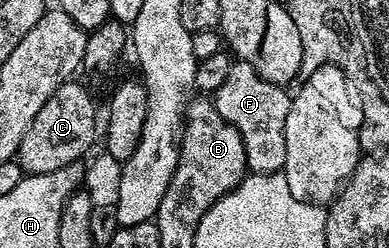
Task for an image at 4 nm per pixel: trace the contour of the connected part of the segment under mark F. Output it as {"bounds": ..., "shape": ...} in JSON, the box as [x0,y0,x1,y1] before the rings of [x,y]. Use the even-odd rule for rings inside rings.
{"bounds":[213,60,291,176],"shape":[[[239,60],[232,63],[229,70],[229,78],[213,93],[213,103],[217,114],[225,118],[225,122],[232,124],[241,134],[243,145],[245,146],[245,158],[247,167],[252,173],[267,176],[270,172],[282,172],[285,166],[285,118],[289,118],[291,109],[291,96],[288,89],[282,84],[274,84],[268,80],[263,80],[255,67],[249,62]]]}

